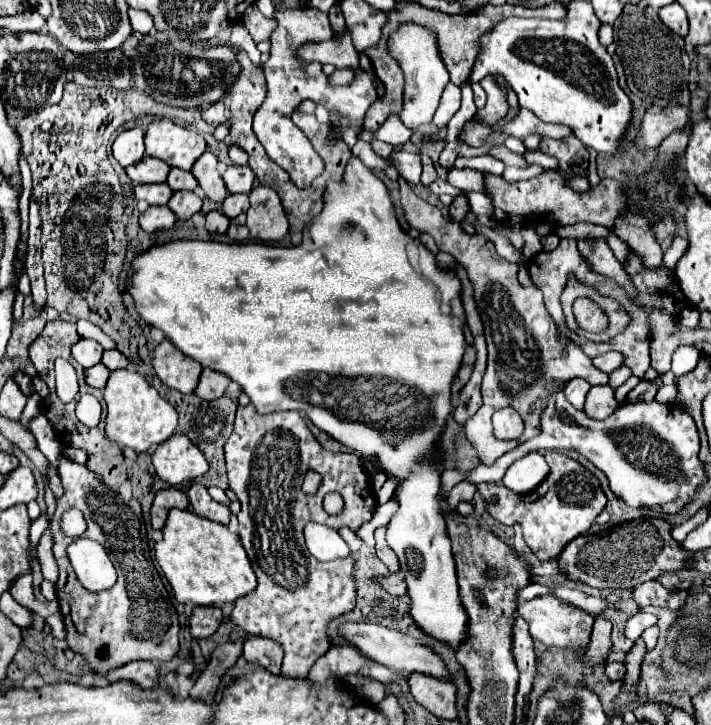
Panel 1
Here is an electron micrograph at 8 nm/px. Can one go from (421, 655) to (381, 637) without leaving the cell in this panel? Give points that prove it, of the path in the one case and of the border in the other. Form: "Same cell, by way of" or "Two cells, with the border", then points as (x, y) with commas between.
Same cell, by way of (397, 651)

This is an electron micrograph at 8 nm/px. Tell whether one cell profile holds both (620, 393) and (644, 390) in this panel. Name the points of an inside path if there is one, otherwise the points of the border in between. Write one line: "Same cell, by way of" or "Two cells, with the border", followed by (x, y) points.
Two cells, with the border (628, 399), (628, 395), (631, 393), (631, 390), (633, 390), (633, 388), (635, 388), (635, 386), (639, 384), (640, 379)

